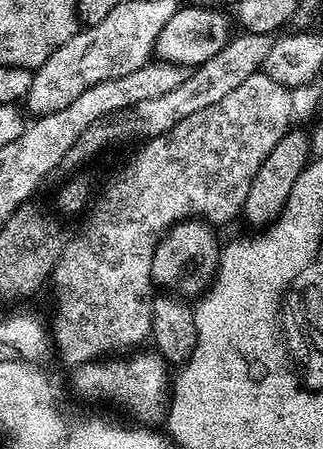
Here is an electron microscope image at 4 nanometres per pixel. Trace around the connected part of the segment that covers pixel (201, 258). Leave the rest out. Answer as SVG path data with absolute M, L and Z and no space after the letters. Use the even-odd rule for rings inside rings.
M193 217L171 227L156 245L156 253L152 257L150 278L155 288L173 289L182 297L190 297L186 296L190 294L198 297L210 289L218 276L220 258L220 242L214 236L214 231L211 224Z

